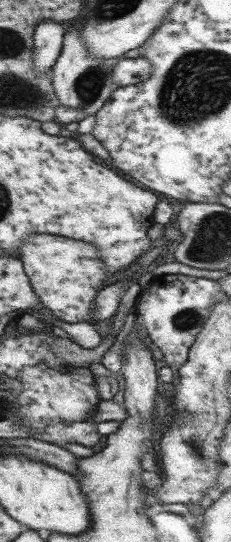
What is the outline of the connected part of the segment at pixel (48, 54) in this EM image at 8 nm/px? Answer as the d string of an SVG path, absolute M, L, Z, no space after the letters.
M54 21L38 25L35 34L34 59L37 60L37 69L42 74L50 72L51 68L58 63L68 30L64 25Z

